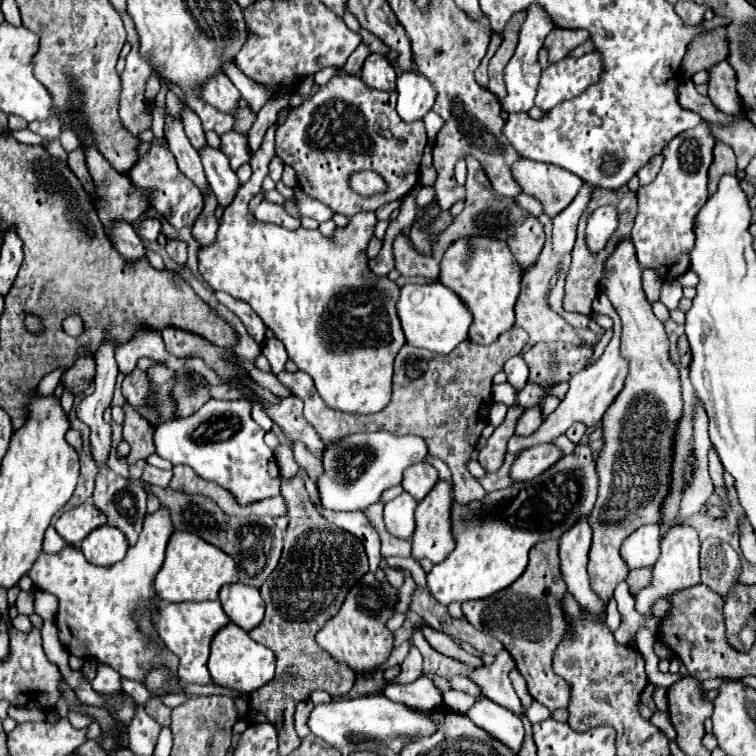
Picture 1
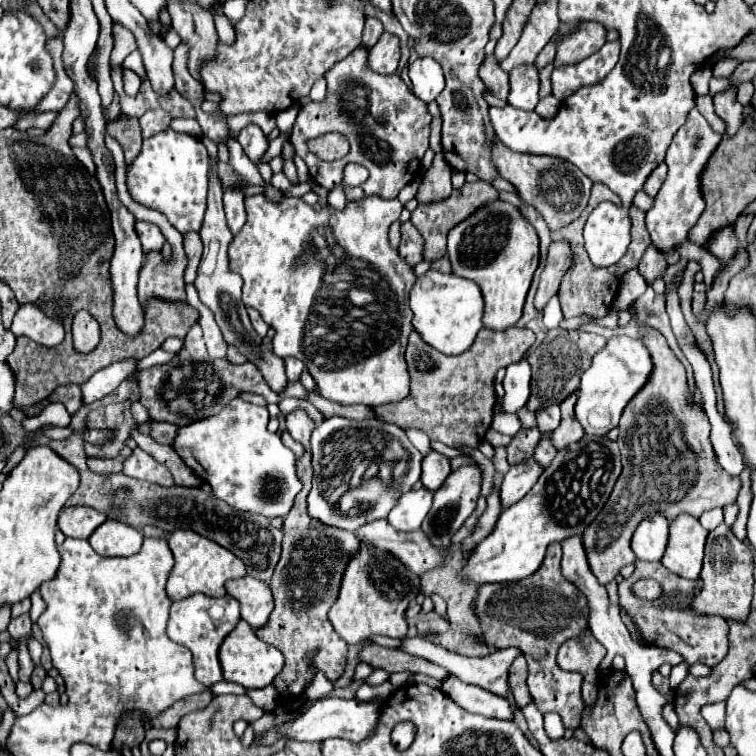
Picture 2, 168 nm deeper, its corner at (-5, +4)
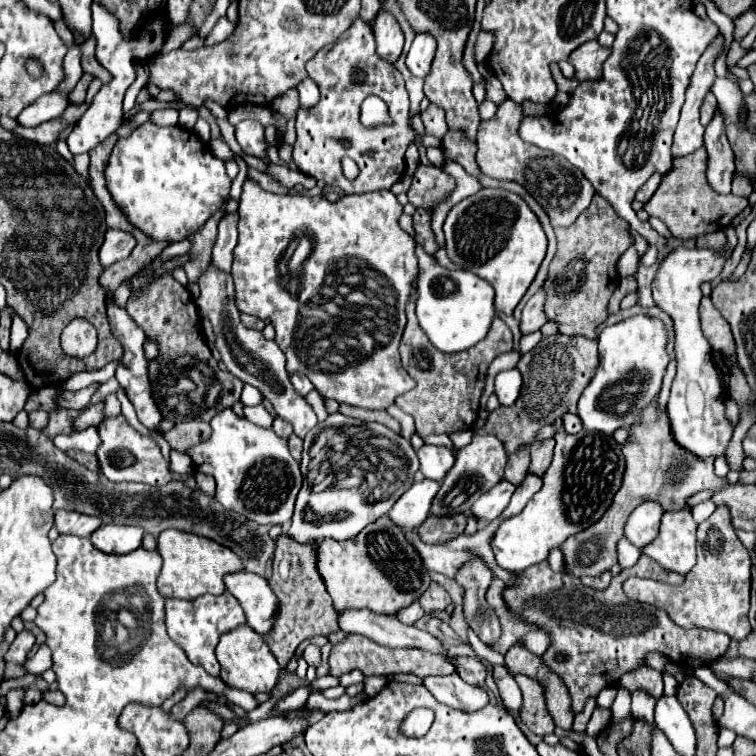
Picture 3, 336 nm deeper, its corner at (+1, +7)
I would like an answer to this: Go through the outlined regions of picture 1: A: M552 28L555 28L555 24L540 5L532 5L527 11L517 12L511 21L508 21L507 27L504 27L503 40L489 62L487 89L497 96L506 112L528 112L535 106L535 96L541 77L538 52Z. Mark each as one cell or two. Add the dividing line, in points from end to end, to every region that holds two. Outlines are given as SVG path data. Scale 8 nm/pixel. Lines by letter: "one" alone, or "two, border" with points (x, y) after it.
A: two, border (527, 11), (525, 20), (519, 30), (516, 47), (503, 69), (506, 95), (501, 103)

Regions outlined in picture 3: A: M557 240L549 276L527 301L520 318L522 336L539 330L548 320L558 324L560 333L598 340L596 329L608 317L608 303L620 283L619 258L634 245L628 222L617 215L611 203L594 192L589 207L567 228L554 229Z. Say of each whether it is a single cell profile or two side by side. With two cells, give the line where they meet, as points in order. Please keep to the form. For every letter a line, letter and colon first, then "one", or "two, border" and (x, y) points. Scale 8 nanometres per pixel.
A: two, border (544, 286), (543, 290), (546, 293), (546, 297), (543, 311), (548, 319)

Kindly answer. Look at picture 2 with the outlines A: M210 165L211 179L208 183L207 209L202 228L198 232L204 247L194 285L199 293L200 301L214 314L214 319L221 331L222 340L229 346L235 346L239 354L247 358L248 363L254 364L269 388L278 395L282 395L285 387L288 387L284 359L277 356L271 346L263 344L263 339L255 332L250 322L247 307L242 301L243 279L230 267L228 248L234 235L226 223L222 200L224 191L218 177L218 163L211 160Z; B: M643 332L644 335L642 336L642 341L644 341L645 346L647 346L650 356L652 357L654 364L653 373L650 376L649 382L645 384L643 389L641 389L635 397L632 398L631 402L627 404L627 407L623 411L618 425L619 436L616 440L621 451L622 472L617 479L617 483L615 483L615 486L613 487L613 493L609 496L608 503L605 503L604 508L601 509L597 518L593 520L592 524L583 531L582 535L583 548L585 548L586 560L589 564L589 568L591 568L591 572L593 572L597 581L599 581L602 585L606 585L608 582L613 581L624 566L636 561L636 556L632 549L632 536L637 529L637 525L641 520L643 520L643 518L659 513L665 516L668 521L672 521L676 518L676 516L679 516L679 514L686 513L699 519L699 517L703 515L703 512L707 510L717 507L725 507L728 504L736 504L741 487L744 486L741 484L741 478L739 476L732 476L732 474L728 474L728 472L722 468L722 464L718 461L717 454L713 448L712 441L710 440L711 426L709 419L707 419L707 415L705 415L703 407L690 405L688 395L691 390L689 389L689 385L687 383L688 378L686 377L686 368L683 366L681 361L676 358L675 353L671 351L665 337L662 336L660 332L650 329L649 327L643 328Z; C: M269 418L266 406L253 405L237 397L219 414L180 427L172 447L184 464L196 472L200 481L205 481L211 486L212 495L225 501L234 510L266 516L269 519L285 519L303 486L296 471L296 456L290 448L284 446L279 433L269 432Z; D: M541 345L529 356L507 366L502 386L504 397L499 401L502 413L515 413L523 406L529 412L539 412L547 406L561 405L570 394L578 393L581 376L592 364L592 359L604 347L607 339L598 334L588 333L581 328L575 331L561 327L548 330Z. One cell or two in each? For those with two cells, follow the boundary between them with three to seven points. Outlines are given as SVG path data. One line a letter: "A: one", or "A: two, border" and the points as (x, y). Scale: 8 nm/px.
A: one
B: one
C: one
D: two, border (525, 357), (530, 368), (531, 379), (529, 394), (525, 402), (526, 405)

